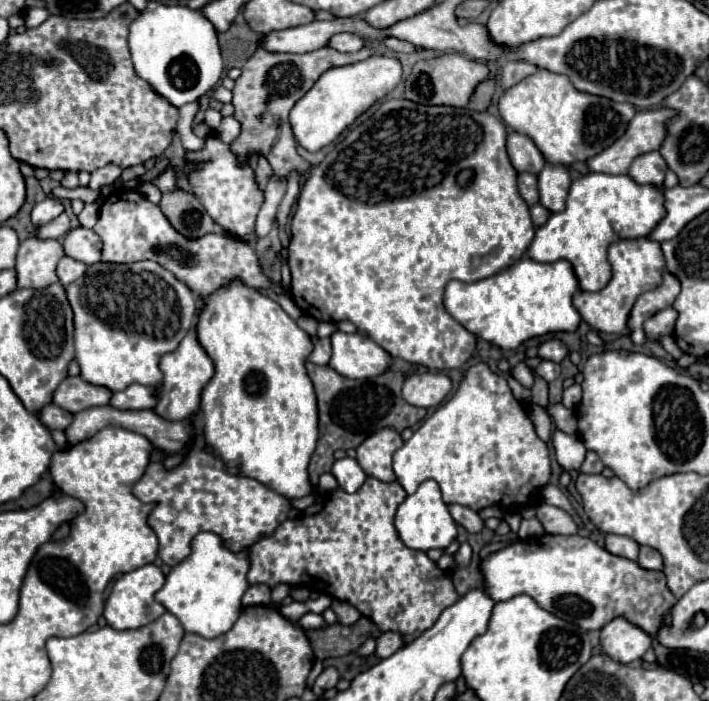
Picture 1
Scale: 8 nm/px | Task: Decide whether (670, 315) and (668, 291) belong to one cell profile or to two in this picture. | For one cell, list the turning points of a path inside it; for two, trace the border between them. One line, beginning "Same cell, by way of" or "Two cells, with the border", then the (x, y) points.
Two cells, with the border (659, 342), (650, 341), (645, 336), (643, 330), (644, 321), (647, 321), (648, 317), (659, 313), (662, 309), (672, 306)

